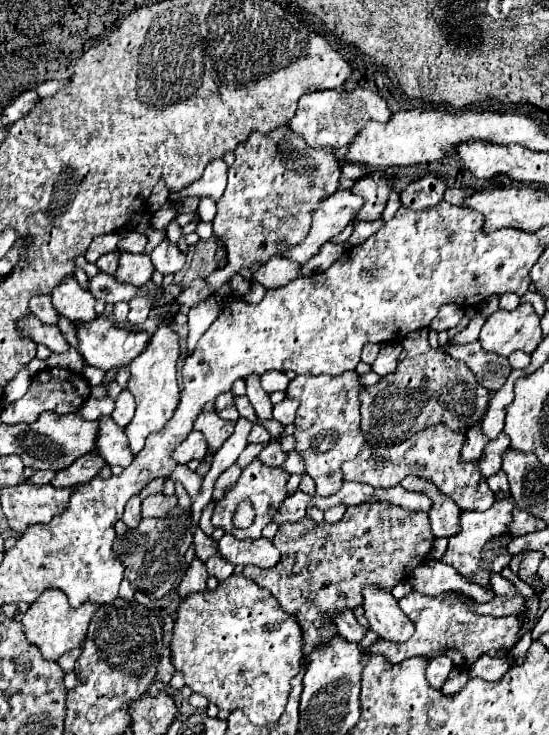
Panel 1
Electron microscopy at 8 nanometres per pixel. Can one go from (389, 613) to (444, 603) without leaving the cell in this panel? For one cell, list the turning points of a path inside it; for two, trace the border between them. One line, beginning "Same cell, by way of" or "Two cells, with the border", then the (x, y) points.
Two cells, with the border (381, 638), (390, 641), (406, 642), (413, 636), (415, 624), (399, 608), (398, 601)

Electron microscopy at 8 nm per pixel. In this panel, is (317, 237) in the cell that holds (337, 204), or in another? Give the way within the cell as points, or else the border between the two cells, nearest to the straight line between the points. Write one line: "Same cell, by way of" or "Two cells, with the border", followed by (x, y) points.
Same cell, by way of (326, 221)

